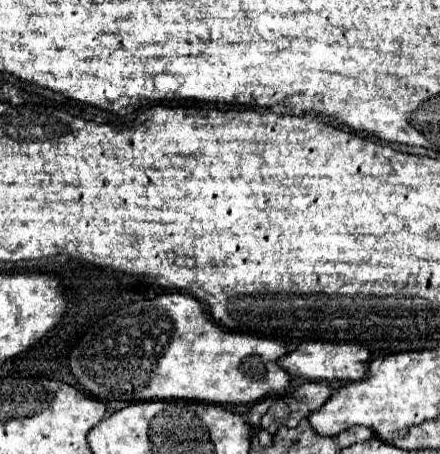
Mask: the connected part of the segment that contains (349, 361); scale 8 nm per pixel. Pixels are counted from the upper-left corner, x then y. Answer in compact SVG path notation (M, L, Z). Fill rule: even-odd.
M304 341L294 351L278 359L278 365L286 369L292 377L302 377L308 381L360 381L366 373L366 361L370 353L358 343L324 343L324 341Z

